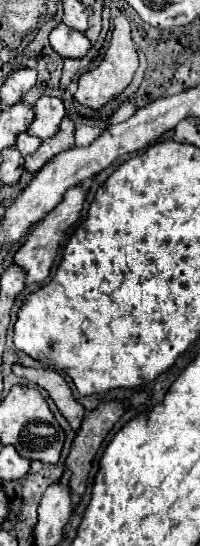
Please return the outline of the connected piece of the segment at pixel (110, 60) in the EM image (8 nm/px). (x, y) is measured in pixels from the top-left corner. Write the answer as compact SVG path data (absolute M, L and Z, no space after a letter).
M116 16L112 20L112 24L114 24L112 38L110 38L110 44L108 44L100 64L80 76L78 90L74 94L76 100L82 106L88 106L88 108L94 108L94 110L98 110L106 102L110 102L116 94L120 94L130 84L130 80L132 80L132 76L134 76L134 72L138 68L138 54L136 54L134 42L130 38L130 22L126 20L126 16Z

